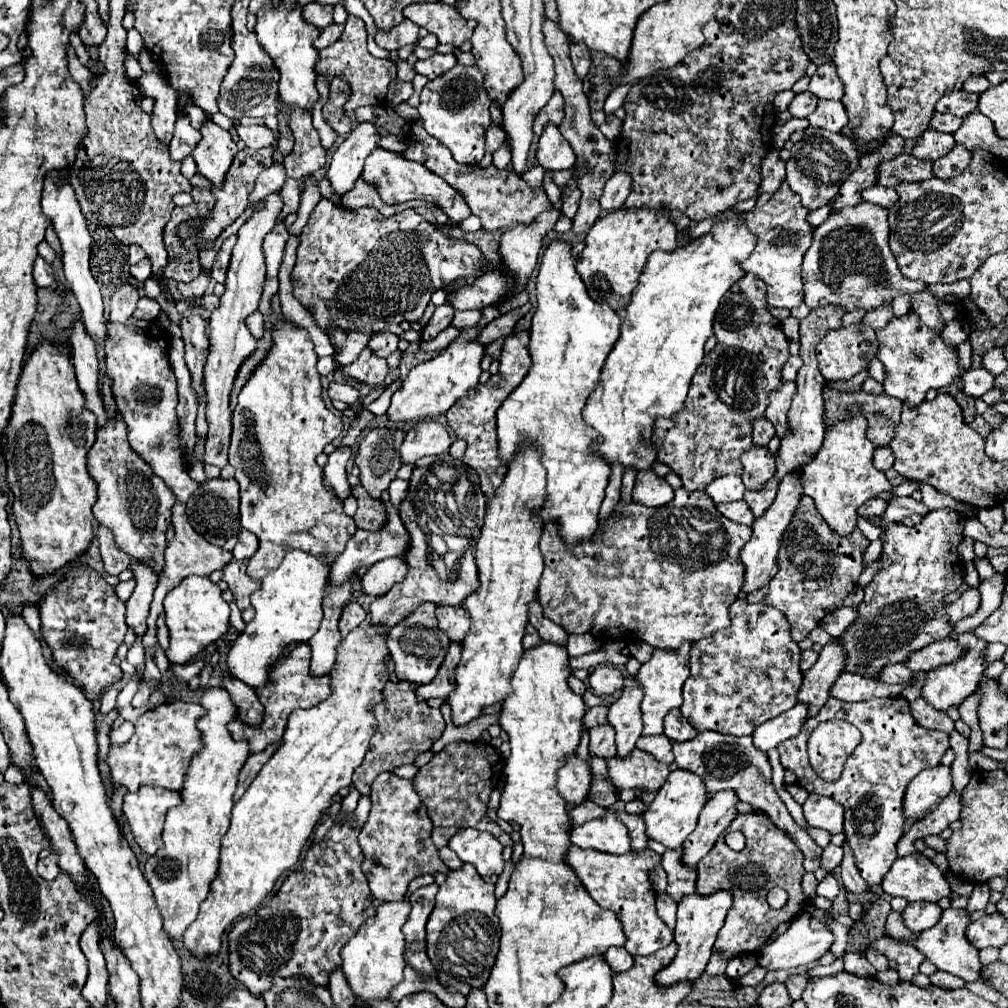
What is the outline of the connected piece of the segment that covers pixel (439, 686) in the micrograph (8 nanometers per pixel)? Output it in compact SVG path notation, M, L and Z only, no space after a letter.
M452 642L450 648L448 648L448 658L444 660L444 666L440 668L440 674L436 674L436 678L428 686L418 686L416 688L418 702L430 700L430 698L446 698L452 692L452 688L456 688L454 670L460 662L460 652L462 652L460 644Z

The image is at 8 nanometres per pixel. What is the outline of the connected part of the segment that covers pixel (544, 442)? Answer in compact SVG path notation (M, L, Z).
M554 240L544 252L538 272L538 282L536 282L538 308L532 318L530 344L528 344L532 366L526 378L522 380L522 384L502 402L502 406L496 412L498 452L506 464L510 462L510 458L514 458L516 452L526 448L526 440L542 452L542 464L548 470L548 486L546 486L548 500L540 516L544 522L550 520L560 522L560 534L568 548L594 534L598 526L600 504L604 500L604 490L608 486L610 466L602 458L602 454L598 454L592 448L592 442L596 440L598 434L584 422L582 410L588 396L596 388L596 382L600 378L600 366L604 366L604 358L608 358L608 350L612 350L616 338L620 338L620 322L622 322L610 306L600 306L588 296L582 278L576 274L578 256L572 256L570 250L572 250L570 244Z

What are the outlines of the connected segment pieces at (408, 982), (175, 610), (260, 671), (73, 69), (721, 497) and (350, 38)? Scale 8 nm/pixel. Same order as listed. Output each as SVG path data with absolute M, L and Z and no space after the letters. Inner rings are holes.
M406 966L406 968L404 968L404 980L390 990L390 992L392 992L392 994L390 994L390 1000L400 1002L404 996L416 994L416 992L422 992L422 990L428 990L428 992L434 992L436 996L440 996L442 986L440 986L434 978L422 978L418 972L412 970L412 966Z
M188 576L180 586L168 592L164 600L166 626L170 634L170 646L166 656L172 664L186 664L200 652L204 652L210 644L218 642L228 632L230 608L222 600L222 592L216 584L212 584L206 576Z
M302 550L288 552L282 564L262 578L262 586L252 594L252 608L256 614L226 656L228 674L252 688L268 686L268 682L272 682L270 668L282 656L284 648L294 642L308 642L316 634L322 622L322 594L326 580L328 564Z
M68 45L68 70L72 74L72 78L82 86L84 94L90 96L92 92L92 86L90 86L90 74L88 70L80 64L80 61L71 45Z
M724 476L724 478L716 478L712 480L704 492L714 500L714 504L720 502L734 502L740 500L744 496L744 484L740 476Z
M350 16L344 24L342 36L328 48L318 52L318 62L316 62L316 74L326 76L328 82L336 76L344 78L350 86L350 98L344 104L344 110L358 108L358 106L368 106L368 104L383 105L386 101L388 84L396 78L396 62L394 60L380 60L374 58L366 50L366 30L362 18Z

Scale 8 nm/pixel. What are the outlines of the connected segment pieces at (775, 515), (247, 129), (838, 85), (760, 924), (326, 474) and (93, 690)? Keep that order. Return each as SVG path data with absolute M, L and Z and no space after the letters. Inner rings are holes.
M802 470L798 474L796 472L786 474L784 480L780 482L780 490L778 490L778 496L776 496L774 504L764 512L764 516L756 518L754 524L752 524L752 538L740 552L740 558L742 558L742 564L744 564L744 586L742 586L742 590L748 592L748 594L766 586L776 576L776 570L778 570L776 560L778 560L782 534L786 532L786 528L788 528L788 524L794 516L794 510L800 504L800 498L804 496L800 478L802 478Z
M236 126L236 132L238 132L240 140L248 148L254 148L254 150L272 146L272 142L274 142L274 134L266 126Z
M824 64L816 70L816 74L812 76L810 88L808 88L814 96L824 98L824 100L842 100L844 96L844 86L836 74L836 66L834 64Z
M756 812L756 814L736 816L732 824L726 828L726 832L722 832L714 848L698 864L696 892L700 896L710 896L718 890L726 890L732 894L734 900L728 910L726 922L718 932L718 940L714 942L712 952L722 954L726 960L732 960L740 954L756 956L760 946L768 942L768 938L776 932L780 924L790 922L806 908L808 898L800 886L802 876L804 876L804 866L800 850L796 850L794 842L784 838L784 834L780 834L780 830L772 826L772 820L766 814ZM734 830L740 830L746 836L746 846L742 852L734 852L724 844L724 836ZM774 886L780 886L788 892L788 904L780 910L772 910L766 902L766 894Z
M336 448L330 456L326 466L322 468L322 478L324 478L324 488L336 494L340 502L344 502L350 496L350 484L346 480L346 462L350 458L350 448Z
M88 566L74 568L70 576L40 602L42 636L52 650L56 664L64 668L68 676L84 684L84 694L90 700L106 686L122 680L122 670L112 664L112 658L128 630L124 612L126 604L116 596L114 586Z

